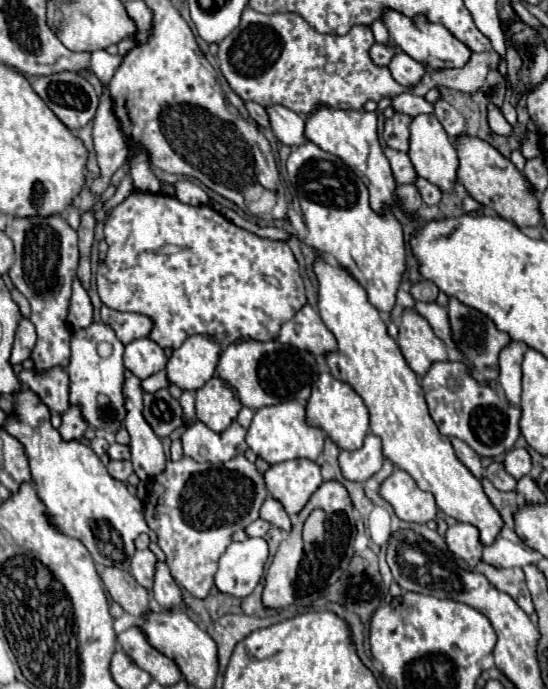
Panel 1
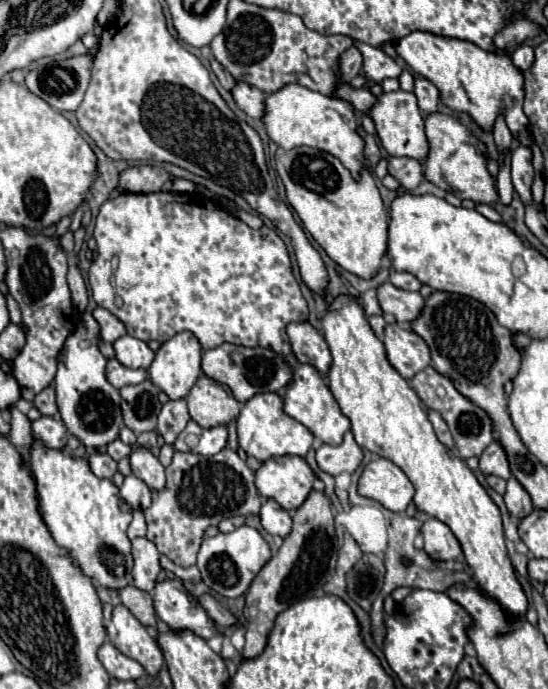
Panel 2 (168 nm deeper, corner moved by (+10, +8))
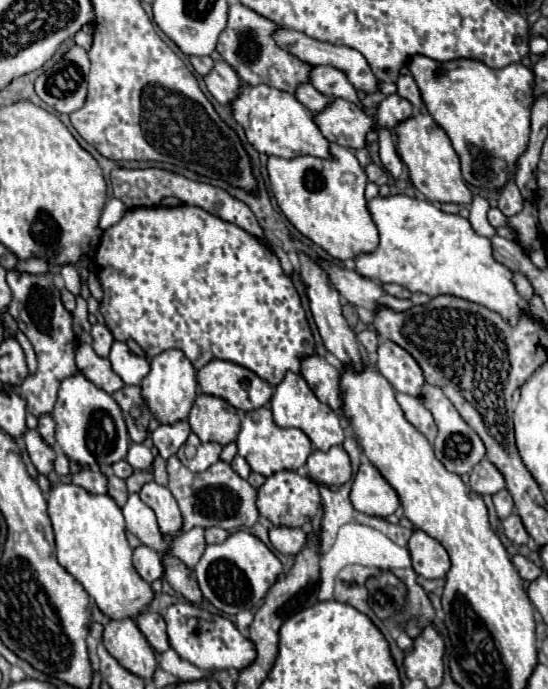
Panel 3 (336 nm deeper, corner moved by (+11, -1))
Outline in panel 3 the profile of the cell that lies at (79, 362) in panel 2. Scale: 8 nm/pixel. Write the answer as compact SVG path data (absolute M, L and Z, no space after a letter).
M83 372L63 378L51 416L57 422L57 446L67 454L67 458L83 466L113 464L125 458L129 434L121 416L121 408L117 408L117 402L111 394L89 382Z

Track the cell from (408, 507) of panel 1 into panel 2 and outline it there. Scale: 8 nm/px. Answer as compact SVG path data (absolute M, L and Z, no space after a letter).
M378 457L364 467L358 479L358 493L362 497L378 501L388 511L400 513L410 505L414 497L414 487L400 471L400 467L384 457Z

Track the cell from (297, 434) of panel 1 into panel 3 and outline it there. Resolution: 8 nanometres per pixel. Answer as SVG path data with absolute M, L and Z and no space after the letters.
M257 408L245 414L237 438L239 456L243 456L251 470L263 476L271 476L279 470L297 470L305 466L309 454L313 452L311 440L299 428L281 428L273 420L273 412L269 408Z

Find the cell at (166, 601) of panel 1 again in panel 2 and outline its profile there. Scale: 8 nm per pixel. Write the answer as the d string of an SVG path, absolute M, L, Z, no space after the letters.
M162 581L154 587L154 607L158 617L168 625L168 629L180 633L180 631L192 631L202 639L210 639L218 633L214 621L206 615L202 605L192 599L188 599L188 593L184 591L180 581Z

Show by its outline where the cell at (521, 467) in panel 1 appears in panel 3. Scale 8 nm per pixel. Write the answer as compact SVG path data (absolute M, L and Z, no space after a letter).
M485 458L473 468L469 484L477 494L495 494L505 488L505 478L497 466Z

